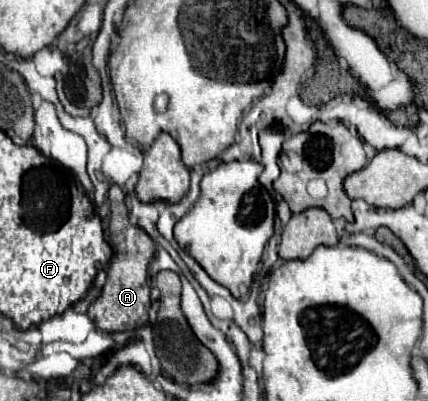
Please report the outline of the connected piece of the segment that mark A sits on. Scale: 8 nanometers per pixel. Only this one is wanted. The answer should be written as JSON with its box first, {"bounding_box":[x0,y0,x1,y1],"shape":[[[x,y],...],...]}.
{"bounding_box":[88,184,154,332],"shape":[[[112,184],[108,190],[110,200],[110,244],[114,248],[114,258],[108,266],[108,278],[102,288],[102,294],[88,308],[88,316],[94,320],[94,326],[104,332],[122,332],[136,326],[148,324],[150,310],[150,284],[148,284],[148,264],[154,256],[152,238],[140,228],[134,226],[128,218],[128,208],[124,202],[124,192],[120,186]]]}

